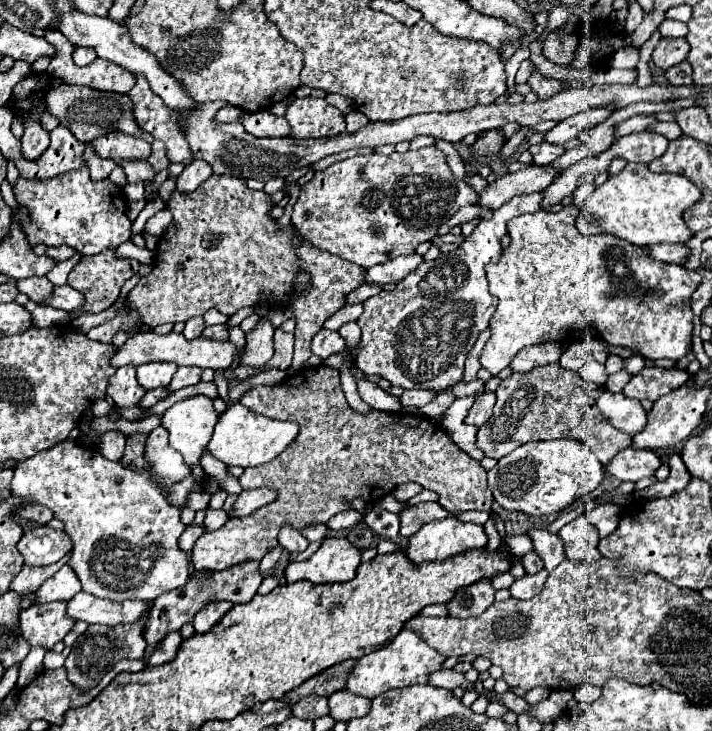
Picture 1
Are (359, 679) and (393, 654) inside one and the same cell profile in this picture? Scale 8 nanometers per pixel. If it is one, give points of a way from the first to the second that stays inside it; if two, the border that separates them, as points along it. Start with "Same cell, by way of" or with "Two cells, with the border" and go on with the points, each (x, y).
Same cell, by way of (370, 674), (387, 671)

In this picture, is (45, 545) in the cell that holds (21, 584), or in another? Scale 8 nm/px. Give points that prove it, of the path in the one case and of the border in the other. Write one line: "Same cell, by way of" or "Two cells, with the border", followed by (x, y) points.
Two cells, with the border (24, 564), (31, 566), (49, 566), (53, 565), (54, 563), (57, 563), (58, 561), (60, 561), (60, 559), (63, 559), (67, 554), (70, 553)

